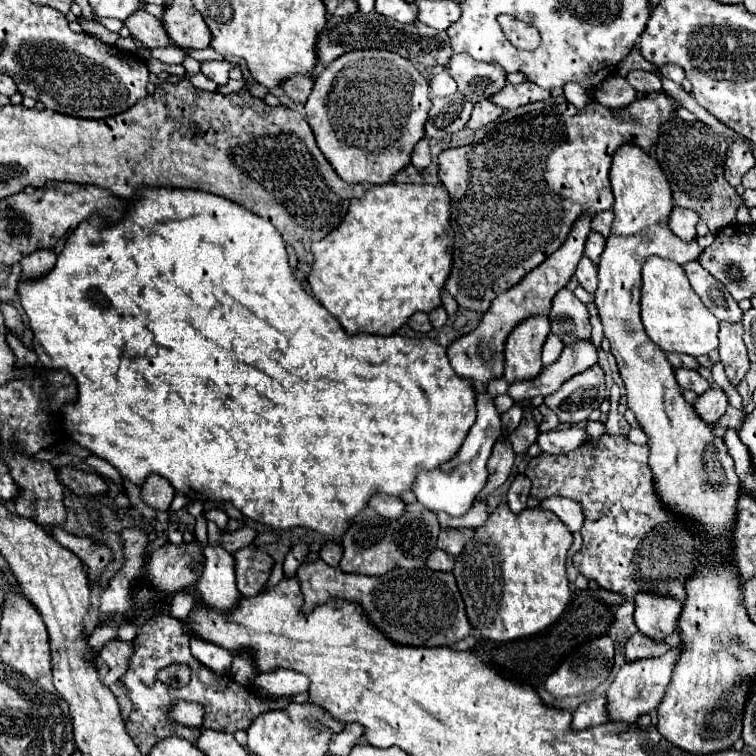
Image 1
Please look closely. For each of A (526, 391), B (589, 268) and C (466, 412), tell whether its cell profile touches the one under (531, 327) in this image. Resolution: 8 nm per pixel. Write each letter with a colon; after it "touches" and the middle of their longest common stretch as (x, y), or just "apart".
A: touches (527, 379)
B: apart
C: apart

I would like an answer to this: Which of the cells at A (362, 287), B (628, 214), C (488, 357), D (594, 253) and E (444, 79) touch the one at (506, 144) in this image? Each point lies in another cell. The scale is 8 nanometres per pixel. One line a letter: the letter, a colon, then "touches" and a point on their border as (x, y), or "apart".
A: touches (448, 203)
B: touches (611, 164)
C: touches (541, 262)
D: apart
E: apart

